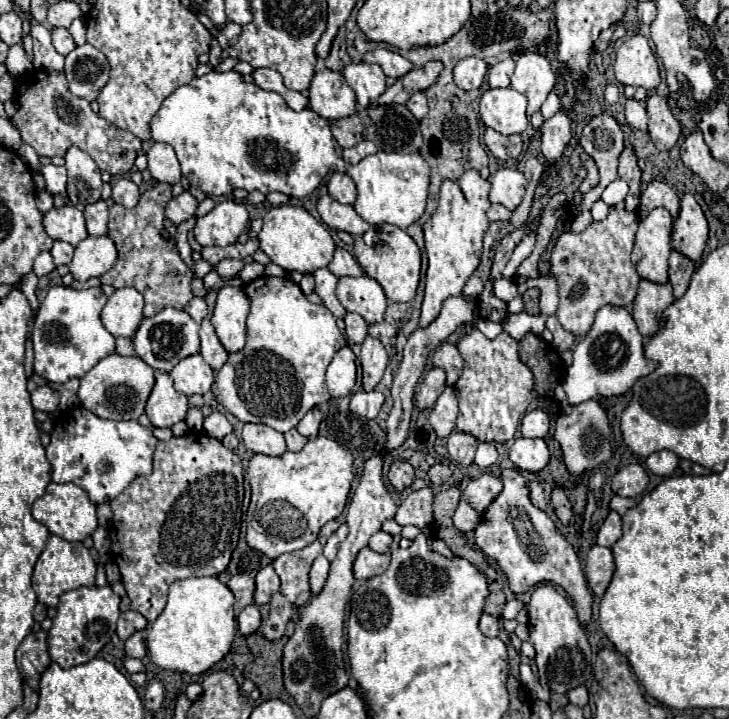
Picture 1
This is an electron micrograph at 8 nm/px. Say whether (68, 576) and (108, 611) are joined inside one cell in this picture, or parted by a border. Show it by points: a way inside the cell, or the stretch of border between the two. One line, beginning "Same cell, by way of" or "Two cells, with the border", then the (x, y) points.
Two cells, with the border (55, 610), (58, 606), (59, 598), (64, 593), (66, 593), (66, 591), (79, 589), (80, 587), (95, 586)

